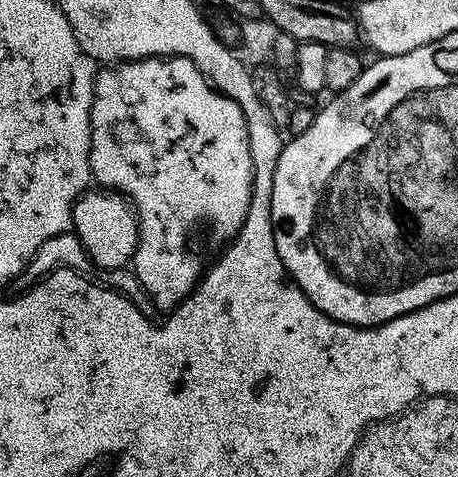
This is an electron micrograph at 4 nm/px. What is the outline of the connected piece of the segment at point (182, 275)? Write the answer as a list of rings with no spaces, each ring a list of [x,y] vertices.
[[[155,57],[131,59],[117,65],[103,66],[94,77],[94,96],[91,103],[90,174],[99,188],[107,192],[115,192],[128,200],[137,216],[138,223],[138,247],[132,258],[132,274],[138,280],[138,285],[142,288],[147,300],[153,306],[155,303],[162,313],[169,313],[179,307],[194,292],[194,288],[198,286],[204,274],[201,257],[192,248],[186,247],[190,243],[190,230],[197,223],[206,223],[206,231],[212,238],[233,241],[238,238],[242,224],[246,222],[246,214],[250,212],[250,199],[254,195],[254,162],[250,152],[248,125],[244,121],[244,113],[240,105],[236,105],[236,101],[232,101],[227,95],[211,87],[210,80],[203,75],[201,69],[191,59]]]

